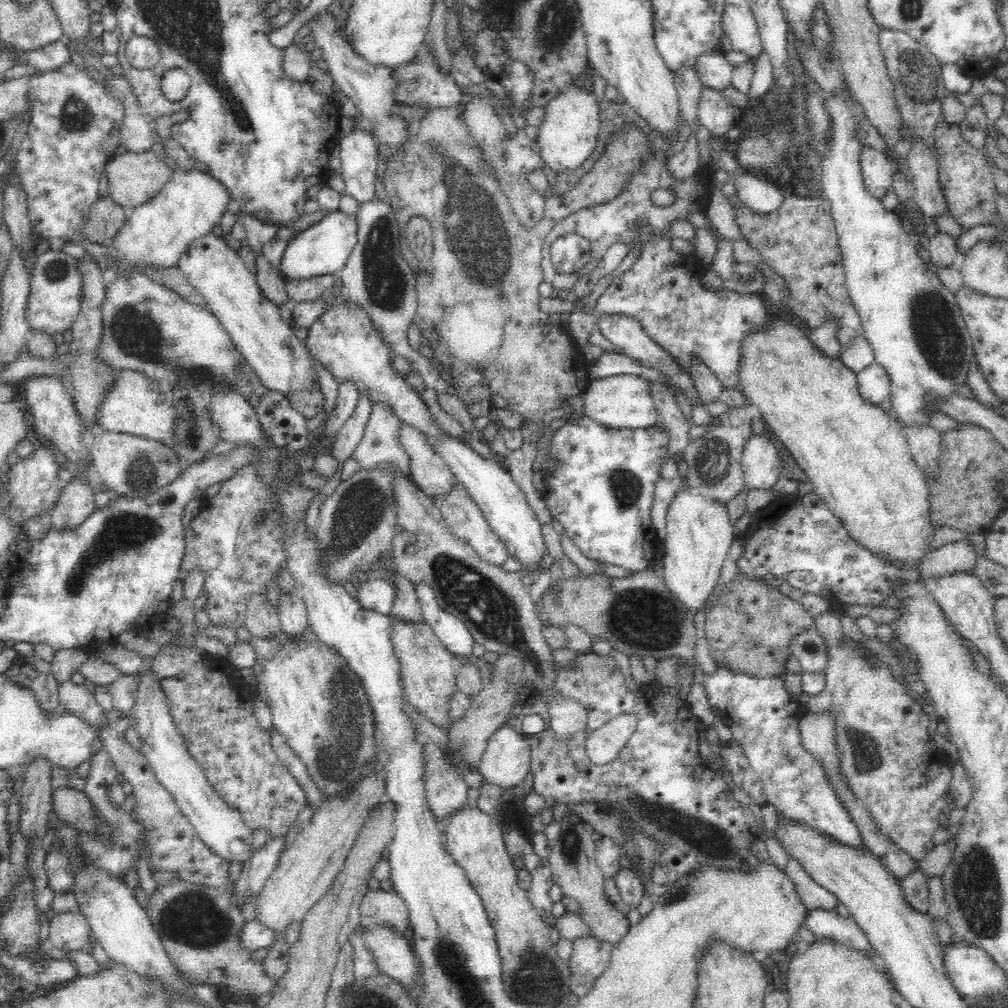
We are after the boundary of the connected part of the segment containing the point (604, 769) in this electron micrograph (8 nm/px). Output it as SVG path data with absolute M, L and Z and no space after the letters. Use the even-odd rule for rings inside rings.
M592 653L577 654L570 664L553 664L555 696L569 696L572 700L582 705L588 711L588 723L584 730L570 733L567 738L562 738L558 731L550 725L549 702L540 694L533 692L533 700L526 706L518 708L519 713L513 712L506 717L505 725L522 733L522 720L528 714L539 714L544 721L543 730L537 734L527 734L525 737L531 744L531 771L533 789L546 800L547 808L552 810L558 804L568 804L576 807L588 802L596 802L606 815L615 817L617 826L622 832L628 832L631 822L631 832L643 834L654 841L658 850L658 858L652 862L648 877L658 885L669 885L678 880L682 873L698 866L698 862L712 863L714 866L726 868L742 868L748 866L749 855L752 852L754 838L759 835L757 817L748 806L738 802L724 776L722 770L729 770L732 784L741 788L753 802L765 804L760 781L755 772L750 768L749 761L737 741L730 743L720 741L720 756L712 754L710 742L706 734L708 726L704 725L692 715L689 703L685 697L677 696L658 684L644 685L638 692L631 691L624 685L624 676L620 672L616 661L611 657L602 657ZM621 714L633 714L638 717L636 730L628 739L622 750L606 765L595 765L588 756L585 744L588 734L611 718Z

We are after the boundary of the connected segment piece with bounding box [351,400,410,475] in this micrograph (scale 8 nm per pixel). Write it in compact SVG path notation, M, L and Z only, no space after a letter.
M378 400L373 404L363 437L351 458L364 470L377 468L377 464L382 461L392 461L410 475L408 457L398 439L399 424L393 406L387 400Z

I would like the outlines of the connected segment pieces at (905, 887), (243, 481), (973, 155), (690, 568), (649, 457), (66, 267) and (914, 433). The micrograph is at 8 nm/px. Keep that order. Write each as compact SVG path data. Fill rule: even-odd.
M918 865L914 866L906 878L902 878L902 899L906 904L916 912L927 915L930 908L930 886L928 886L929 877L922 871Z
M253 465L240 467L228 480L221 483L214 498L202 497L198 515L187 527L189 536L185 540L185 556L182 567L189 571L192 567L202 569L206 575L204 589L208 591L206 609L209 620L220 625L232 627L244 622L247 596L250 593L263 593L280 565L285 565L286 555L278 527L278 513L274 511L273 496L269 494L255 476Z
M940 120L932 132L932 141L936 148L934 159L938 180L942 183L944 193L948 197L950 214L964 227L964 230L977 224L991 224L995 214L998 213L995 202L997 190L984 154L963 140L958 122L948 123Z
M687 487L678 491L667 510L663 579L668 590L686 607L690 619L702 610L718 580L722 562L736 539L726 505L692 494Z
M586 416L555 424L550 447L547 448L548 455L541 469L541 493L559 529L566 531L567 537L588 558L634 572L652 567L659 538L652 526L651 508L659 466L668 452L668 439L654 426L649 429L611 429L596 424Z
M48 249L34 255L30 271L30 292L27 298L26 324L34 333L62 334L72 328L77 317L82 292L82 281L75 267L76 259L62 250Z
M898 421L899 427L906 437L908 449L918 468L924 474L933 473L937 469L939 454L939 430L920 423L905 423Z

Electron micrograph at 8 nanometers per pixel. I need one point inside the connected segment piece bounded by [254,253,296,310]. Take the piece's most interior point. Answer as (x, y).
(272, 285)

